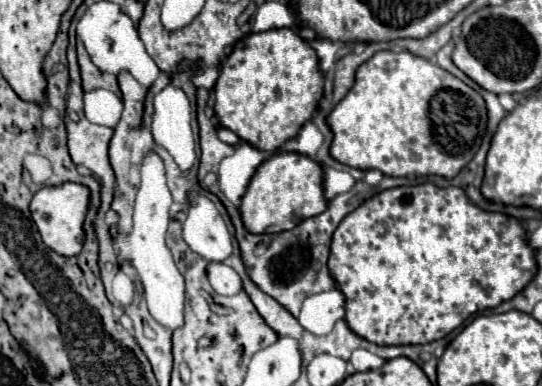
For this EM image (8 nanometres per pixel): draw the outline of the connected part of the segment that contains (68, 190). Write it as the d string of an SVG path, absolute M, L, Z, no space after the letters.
M66 182L60 186L46 186L38 190L30 202L30 212L42 234L44 244L62 256L76 256L84 244L84 220L88 214L88 202L90 202L90 190L74 182Z

